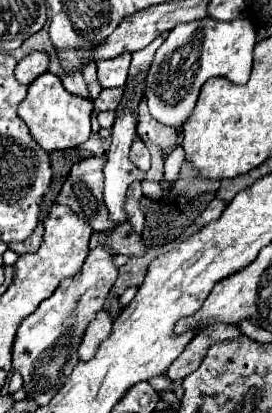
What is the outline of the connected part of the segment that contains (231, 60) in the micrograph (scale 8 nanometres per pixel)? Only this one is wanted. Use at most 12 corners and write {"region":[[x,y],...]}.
{"region":[[247,18],[177,24],[155,52],[151,116],[181,130],[205,80],[249,80]]}

